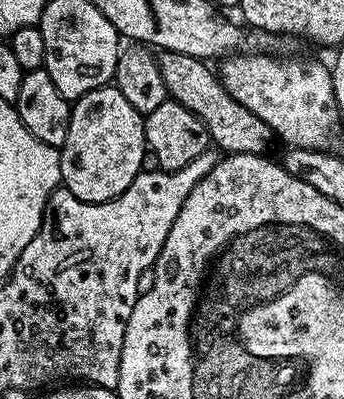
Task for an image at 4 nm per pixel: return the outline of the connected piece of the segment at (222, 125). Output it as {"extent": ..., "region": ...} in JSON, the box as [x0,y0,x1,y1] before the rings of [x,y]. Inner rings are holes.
{"extent":[156,51,276,157],"region":[[[162,51],[157,54],[156,60],[167,94],[205,123],[211,142],[219,145],[217,148],[223,154],[243,153],[260,157],[271,152],[269,149],[276,145],[276,138],[268,123],[252,115],[248,107],[236,103],[222,85],[219,74],[215,70],[213,73],[203,58]]]}

